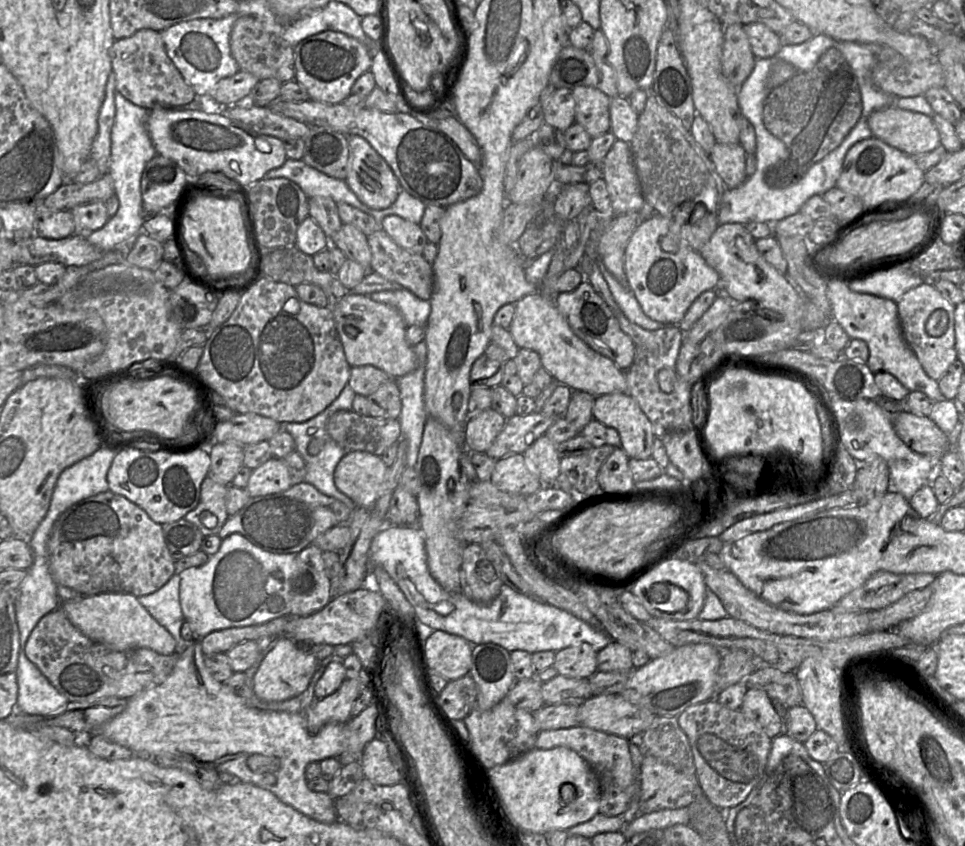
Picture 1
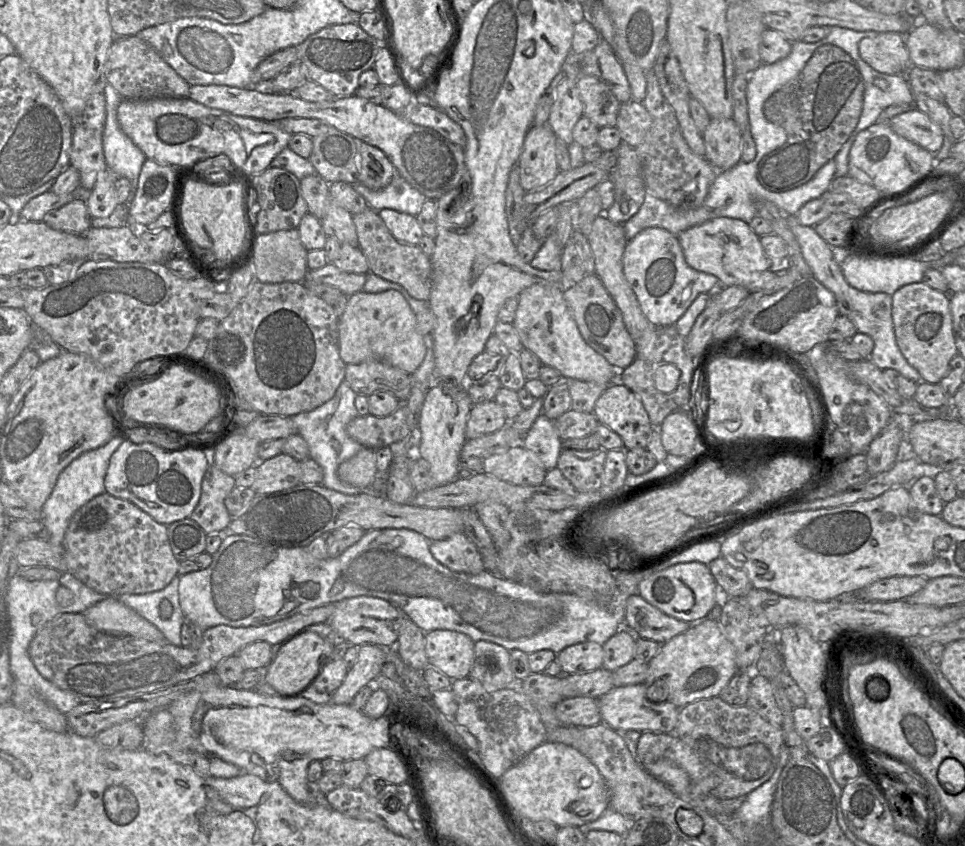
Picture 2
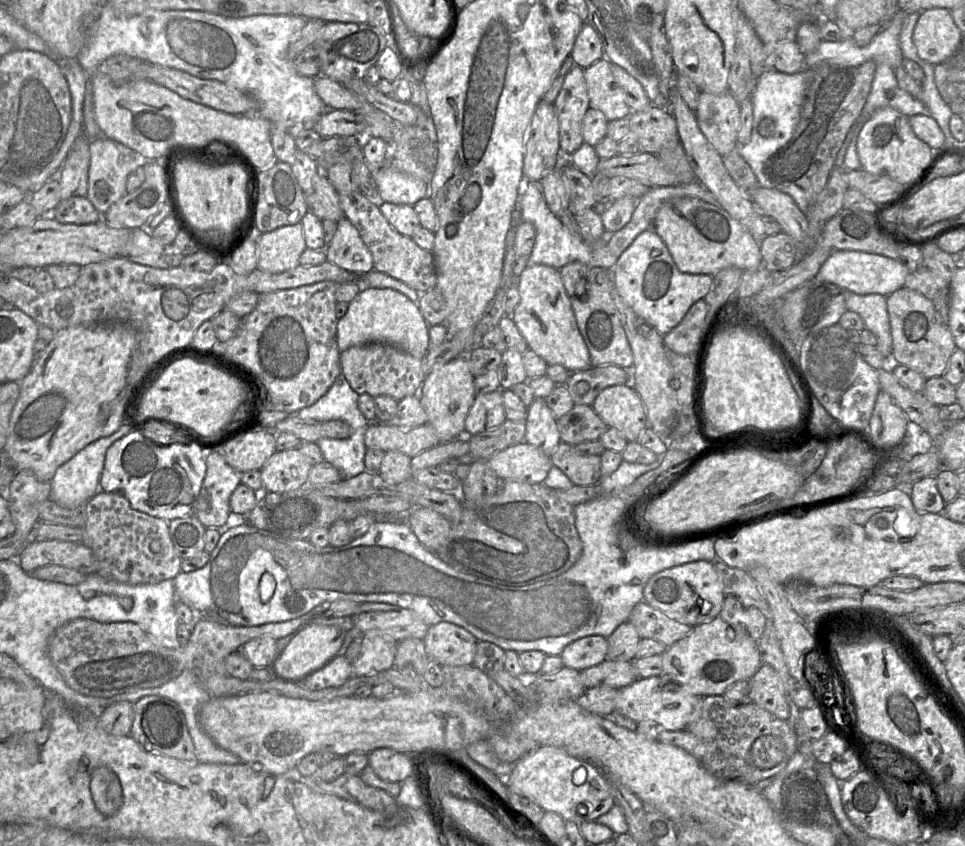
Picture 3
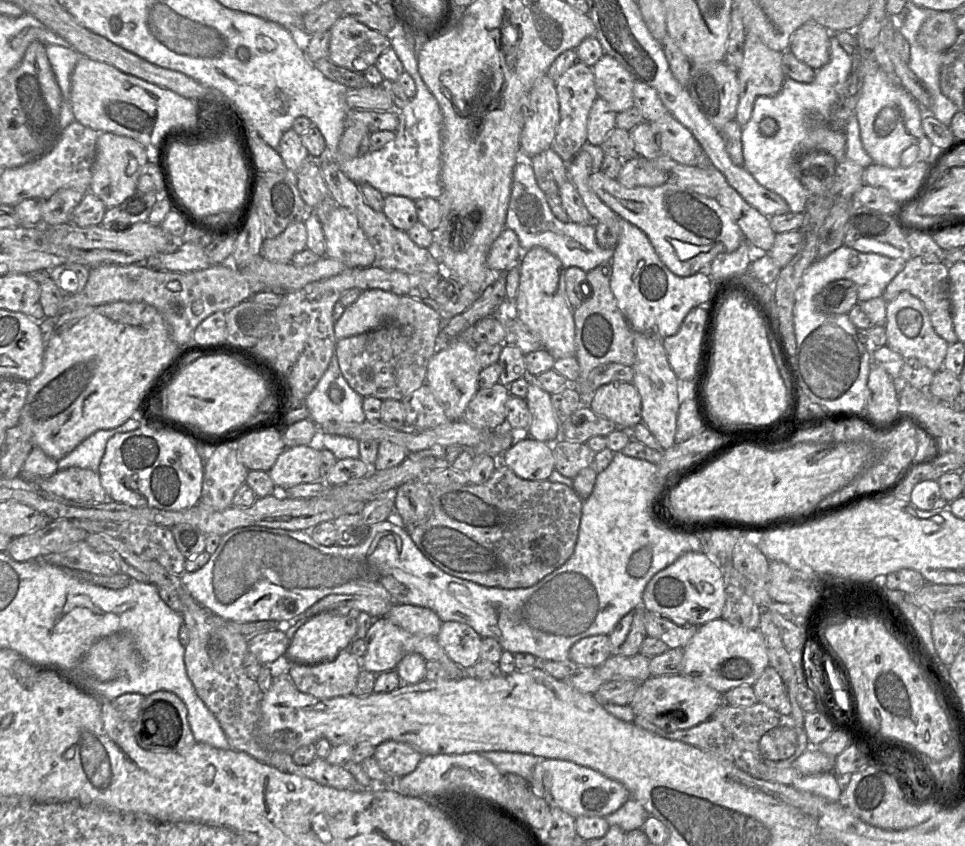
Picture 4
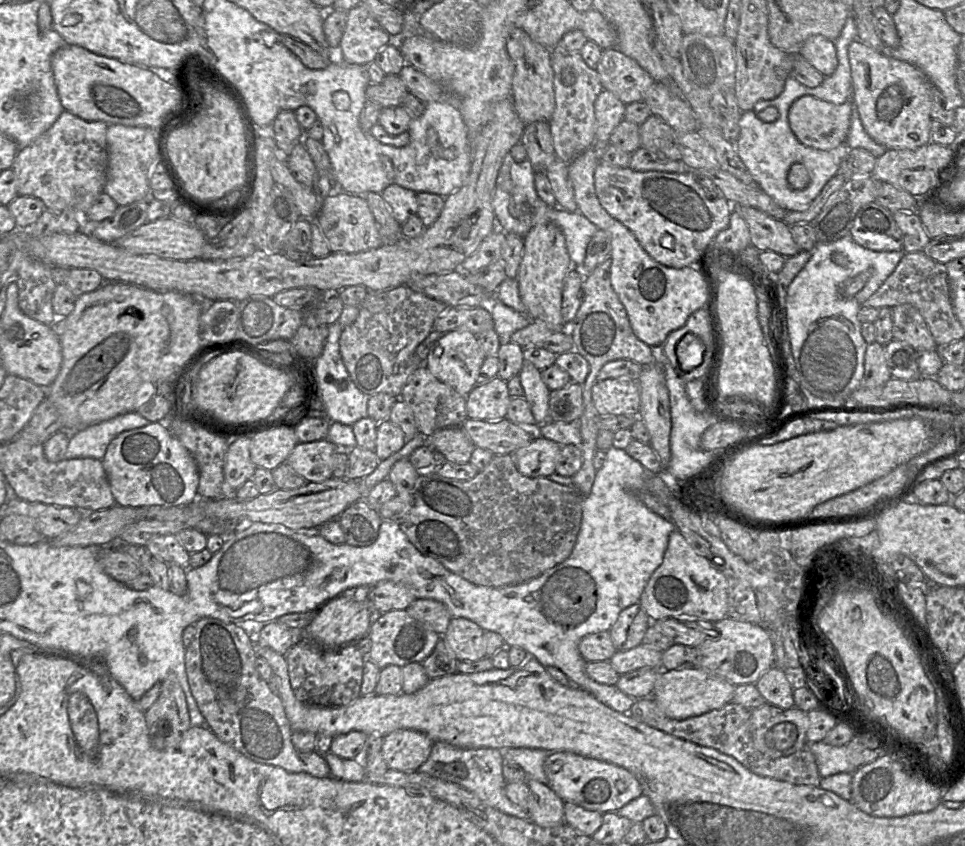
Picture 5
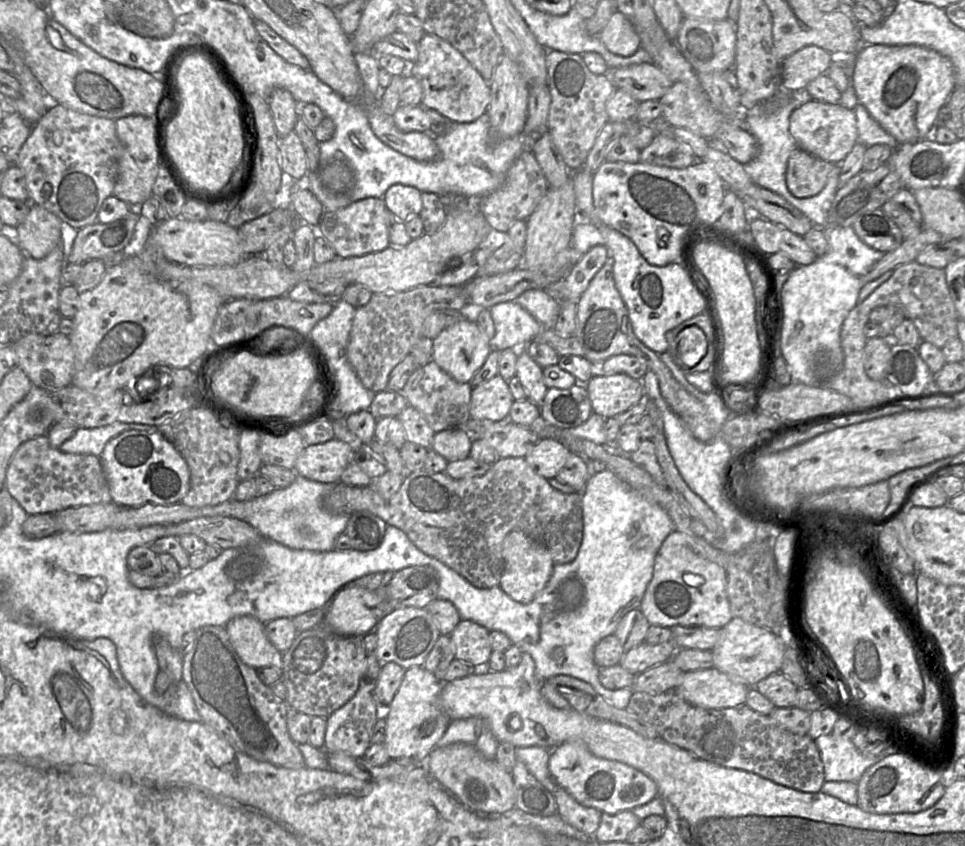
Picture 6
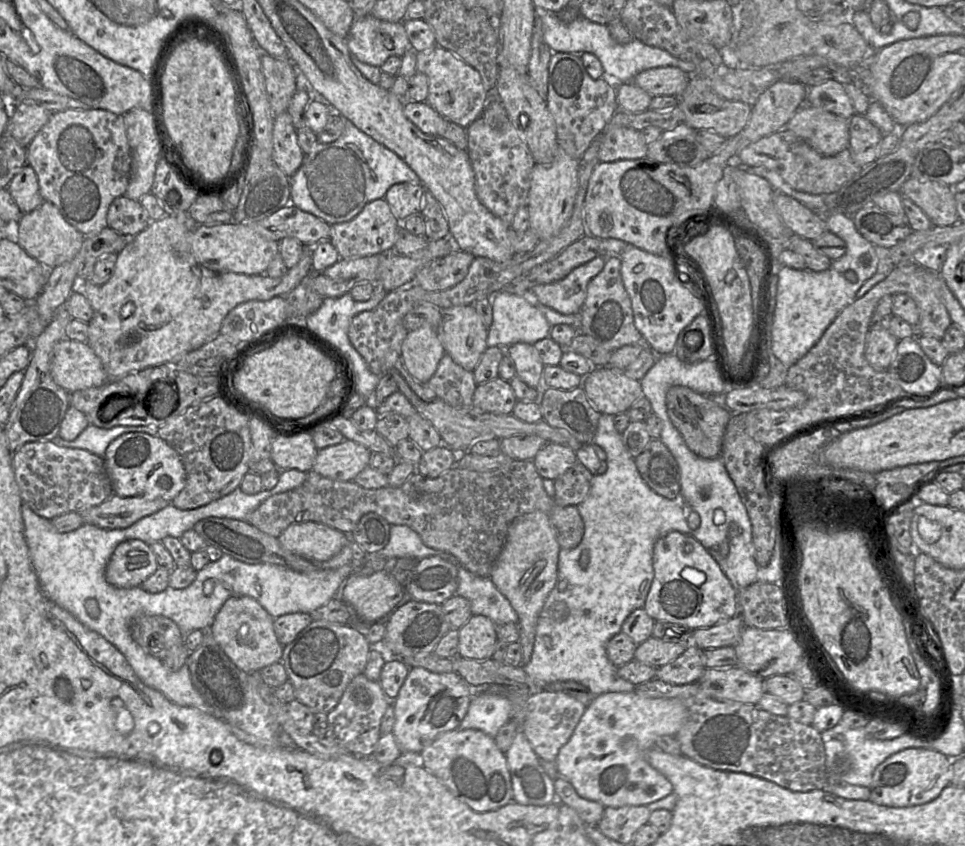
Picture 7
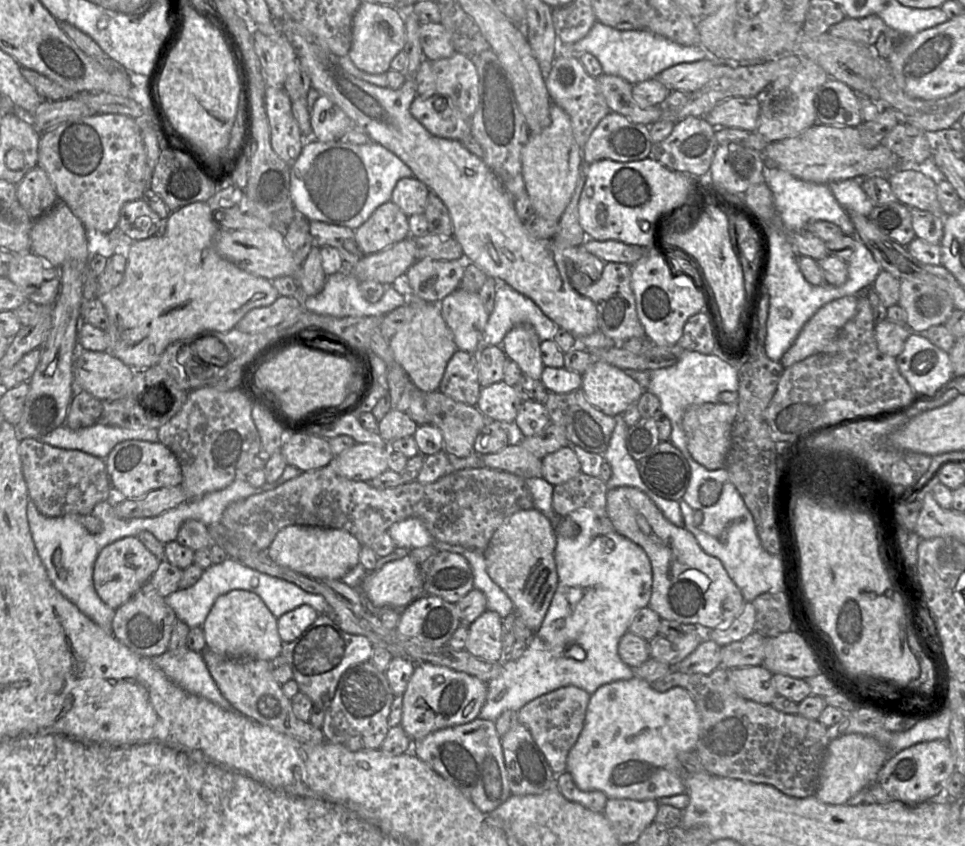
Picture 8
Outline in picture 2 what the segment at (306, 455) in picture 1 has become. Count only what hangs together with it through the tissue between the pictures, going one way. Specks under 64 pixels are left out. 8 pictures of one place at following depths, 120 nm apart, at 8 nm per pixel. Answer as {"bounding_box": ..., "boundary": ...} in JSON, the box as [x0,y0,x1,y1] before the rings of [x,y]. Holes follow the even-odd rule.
{"bounding_box":[291,379,366,495],"boundary":[[[344,379],[330,400],[311,411],[291,416],[298,434],[308,444],[310,458],[317,462],[323,470],[322,485],[347,495],[356,495],[366,491],[366,489],[360,489],[341,481],[337,475],[337,469],[342,462],[353,457],[362,448],[366,448],[353,440],[346,432],[347,424],[359,415],[355,407],[356,395]]]}

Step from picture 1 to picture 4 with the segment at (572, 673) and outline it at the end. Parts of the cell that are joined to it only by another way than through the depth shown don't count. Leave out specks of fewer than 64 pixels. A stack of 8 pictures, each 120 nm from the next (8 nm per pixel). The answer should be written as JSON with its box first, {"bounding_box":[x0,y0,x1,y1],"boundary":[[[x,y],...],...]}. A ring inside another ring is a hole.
{"bounding_box":[569,634,611,667],"boundary":[[[604,634],[584,637],[569,650],[571,663],[580,666],[599,667],[611,655],[609,636]]]}

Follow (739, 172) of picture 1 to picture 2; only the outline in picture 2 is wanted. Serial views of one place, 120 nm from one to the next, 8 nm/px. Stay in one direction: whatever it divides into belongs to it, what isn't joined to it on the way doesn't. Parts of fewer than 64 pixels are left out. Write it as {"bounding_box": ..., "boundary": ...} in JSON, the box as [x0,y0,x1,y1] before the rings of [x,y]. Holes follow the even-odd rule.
{"bounding_box":[702,118,742,170],"boundary":[[[711,118],[702,136],[705,158],[716,170],[730,169],[742,160],[741,129],[733,118]]]}

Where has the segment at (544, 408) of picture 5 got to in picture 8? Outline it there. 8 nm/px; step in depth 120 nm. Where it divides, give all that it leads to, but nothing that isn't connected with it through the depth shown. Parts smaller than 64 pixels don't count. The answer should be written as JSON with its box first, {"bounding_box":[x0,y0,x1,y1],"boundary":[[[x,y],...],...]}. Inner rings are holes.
{"bounding_box":[501,324,545,380],"boundary":[[[520,324],[505,335],[501,347],[507,358],[516,362],[523,374],[540,380],[545,367],[541,358],[540,343],[533,326]]]}

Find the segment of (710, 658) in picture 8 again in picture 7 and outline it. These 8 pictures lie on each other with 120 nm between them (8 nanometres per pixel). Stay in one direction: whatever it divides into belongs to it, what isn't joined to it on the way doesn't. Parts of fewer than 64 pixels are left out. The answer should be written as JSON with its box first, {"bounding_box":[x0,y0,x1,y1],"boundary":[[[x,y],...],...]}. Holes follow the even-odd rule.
{"bounding_box":[655,645,706,684],"boundary":[[[689,645],[678,658],[657,668],[655,678],[671,684],[698,682],[706,670],[703,651],[696,645]]]}

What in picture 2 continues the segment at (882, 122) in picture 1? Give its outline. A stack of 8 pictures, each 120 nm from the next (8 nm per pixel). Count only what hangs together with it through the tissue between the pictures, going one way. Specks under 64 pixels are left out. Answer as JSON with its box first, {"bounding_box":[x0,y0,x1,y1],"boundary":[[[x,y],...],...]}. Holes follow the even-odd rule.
{"bounding_box":[888,107,943,154],"boundary":[[[916,107],[893,117],[888,124],[895,133],[932,154],[936,154],[943,145],[941,128]]]}

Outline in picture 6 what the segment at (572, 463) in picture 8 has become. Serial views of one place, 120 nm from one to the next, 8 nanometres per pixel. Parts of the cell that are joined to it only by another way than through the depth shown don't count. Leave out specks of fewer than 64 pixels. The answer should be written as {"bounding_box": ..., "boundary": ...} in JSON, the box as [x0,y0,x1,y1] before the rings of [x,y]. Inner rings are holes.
{"bounding_box":[524,438,572,480],"boundary":[[[540,438],[524,458],[536,474],[548,480],[557,475],[572,453],[558,439]]]}

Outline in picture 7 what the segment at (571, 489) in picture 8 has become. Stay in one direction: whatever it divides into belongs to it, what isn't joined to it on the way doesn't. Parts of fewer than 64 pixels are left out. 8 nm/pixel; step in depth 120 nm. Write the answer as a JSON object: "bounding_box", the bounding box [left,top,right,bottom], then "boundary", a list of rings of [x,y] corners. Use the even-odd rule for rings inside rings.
{"bounding_box":[554,461,593,506],"boundary":[[[579,461],[554,480],[554,502],[559,506],[577,506],[587,496],[593,474]]]}

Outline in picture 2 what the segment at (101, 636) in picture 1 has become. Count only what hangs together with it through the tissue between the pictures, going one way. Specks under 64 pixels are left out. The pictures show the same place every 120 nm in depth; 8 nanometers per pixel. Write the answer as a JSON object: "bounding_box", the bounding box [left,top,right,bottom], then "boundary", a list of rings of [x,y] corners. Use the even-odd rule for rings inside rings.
{"bounding_box":[86,597,168,644],"boundary":[[[116,597],[105,599],[86,609],[87,622],[95,629],[114,635],[130,635],[159,644],[168,643],[164,634]]]}

